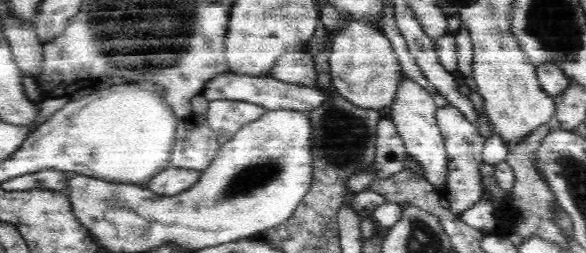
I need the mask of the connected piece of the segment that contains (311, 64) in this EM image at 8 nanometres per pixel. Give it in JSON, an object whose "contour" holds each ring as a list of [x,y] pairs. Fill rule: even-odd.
{"contour":[[[308,51],[287,52],[279,57],[275,68],[267,75],[283,83],[297,84],[301,87],[314,87],[317,83],[315,62]]]}

